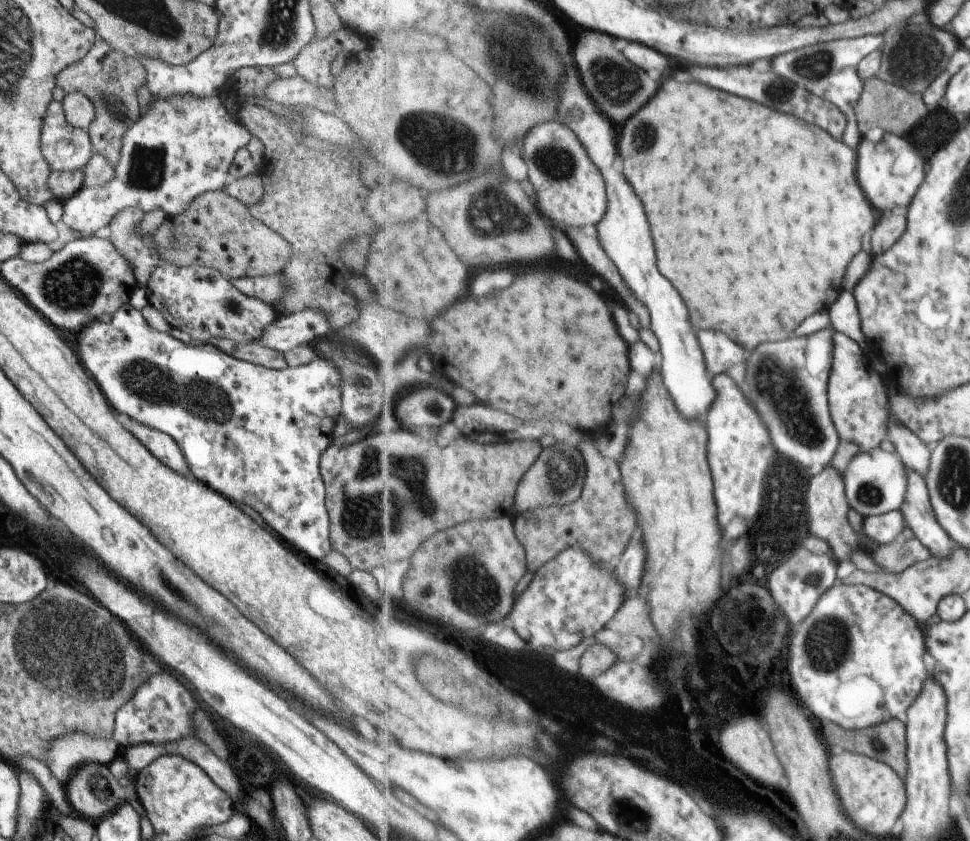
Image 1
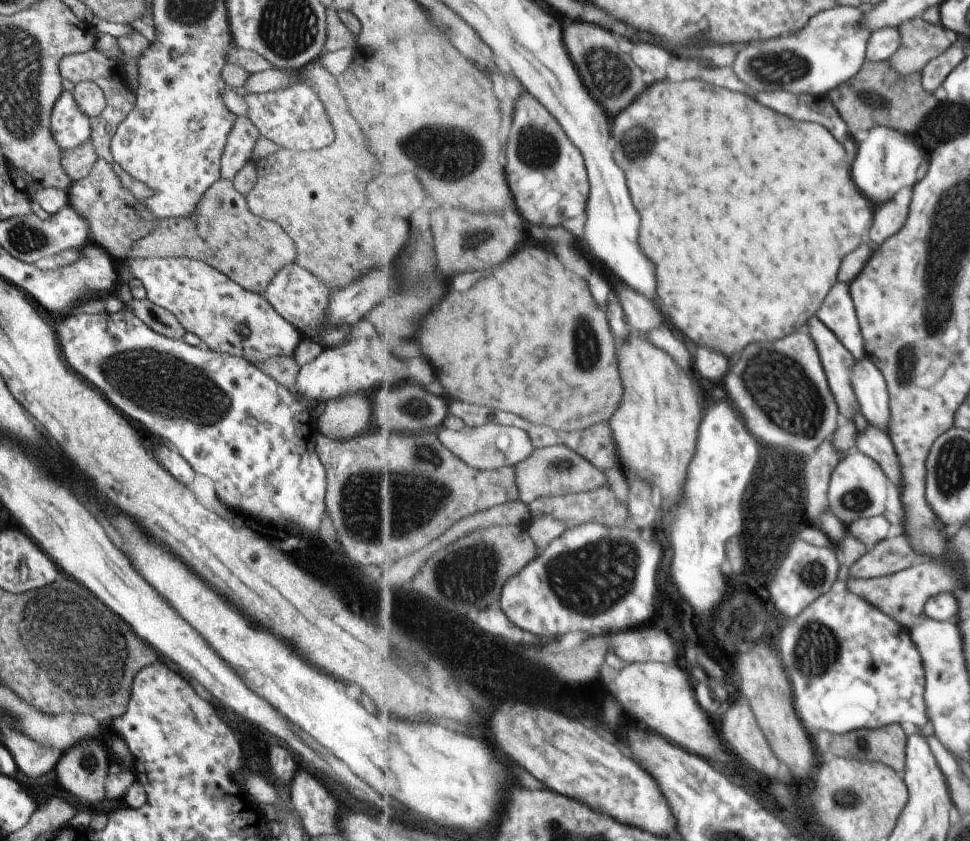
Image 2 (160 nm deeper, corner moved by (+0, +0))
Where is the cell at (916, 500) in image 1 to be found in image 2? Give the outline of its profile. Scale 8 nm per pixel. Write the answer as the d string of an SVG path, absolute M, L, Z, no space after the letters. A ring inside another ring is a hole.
M866 420L866 427L858 432L856 448L880 463L881 468L888 475L899 492L899 498L901 498L904 491L902 470L899 457L888 432Z

